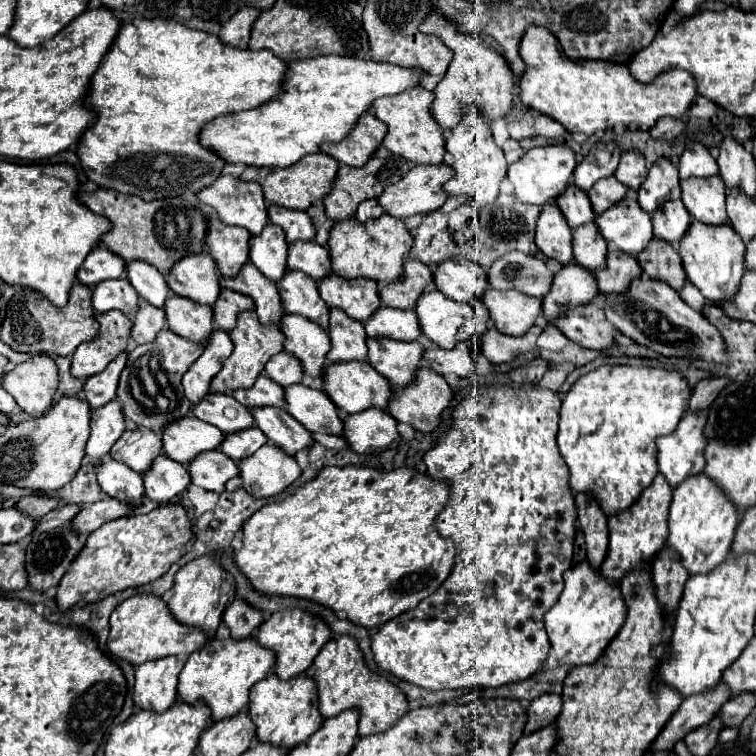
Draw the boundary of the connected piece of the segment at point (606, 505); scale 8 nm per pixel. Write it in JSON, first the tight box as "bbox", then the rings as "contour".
{"bbox":[558,365,692,515],"contour":[[[602,365],[580,377],[560,409],[558,449],[570,469],[572,493],[590,491],[606,515],[628,509],[658,475],[656,439],[676,429],[692,389],[678,371]]]}

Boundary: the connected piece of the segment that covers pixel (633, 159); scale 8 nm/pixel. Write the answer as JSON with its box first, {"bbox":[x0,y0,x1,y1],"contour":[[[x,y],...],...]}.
{"bbox":[614,151,646,191],"contour":[[[624,151],[614,177],[620,183],[624,183],[628,189],[638,191],[638,187],[646,179],[646,159],[644,159],[644,155],[640,151]]]}

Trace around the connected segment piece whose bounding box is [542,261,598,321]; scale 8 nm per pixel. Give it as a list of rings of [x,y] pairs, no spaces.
[[[576,261],[564,265],[552,281],[548,295],[542,299],[542,309],[548,321],[574,309],[580,303],[588,303],[596,297],[598,285],[594,273],[582,269]]]

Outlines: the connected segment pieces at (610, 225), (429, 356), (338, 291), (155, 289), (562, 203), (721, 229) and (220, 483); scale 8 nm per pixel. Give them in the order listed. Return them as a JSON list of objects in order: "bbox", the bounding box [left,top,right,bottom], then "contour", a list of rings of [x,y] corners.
[{"bbox":[596,193,654,255],"contour":[[[628,193],[622,201],[618,201],[616,205],[612,205],[610,209],[606,209],[606,213],[602,213],[602,215],[596,217],[596,223],[598,223],[600,233],[604,235],[606,241],[614,241],[614,245],[616,245],[620,251],[630,253],[630,255],[640,253],[640,251],[650,243],[650,239],[654,237],[650,215],[638,205],[636,193]]]},{"bbox":[424,341,474,377],"contour":[[[464,341],[458,343],[458,345],[454,345],[454,349],[428,347],[424,351],[424,359],[440,375],[470,377],[474,373],[474,357],[468,351],[468,347],[466,347]]]},{"bbox":[318,273,380,323],"contour":[[[330,273],[318,283],[318,291],[328,307],[340,307],[362,323],[380,307],[378,283],[372,279],[342,279]]]},{"bbox":[126,261,168,307],"contour":[[[130,261],[126,263],[126,279],[138,291],[142,299],[152,303],[154,307],[164,307],[164,299],[168,295],[168,285],[162,273],[154,269],[146,261]]]},{"bbox":[556,183,594,229],"contour":[[[570,183],[564,189],[564,193],[560,193],[560,197],[556,197],[556,205],[562,209],[564,217],[568,219],[568,225],[572,229],[594,219],[594,211],[588,201],[588,193],[578,189],[574,183]]]},{"bbox":[678,221,746,303],"contour":[[[692,221],[686,235],[682,235],[678,251],[680,251],[688,279],[700,289],[700,293],[708,301],[718,303],[718,301],[728,299],[736,293],[738,283],[740,283],[744,269],[746,269],[746,265],[744,265],[744,241],[734,231],[734,227],[730,223],[704,225],[700,221]]]},{"bbox":[188,449,238,493],"contour":[[[214,449],[194,457],[188,465],[188,471],[194,485],[206,491],[222,493],[226,481],[238,475],[238,465],[230,457],[226,457],[220,449]]]}]

